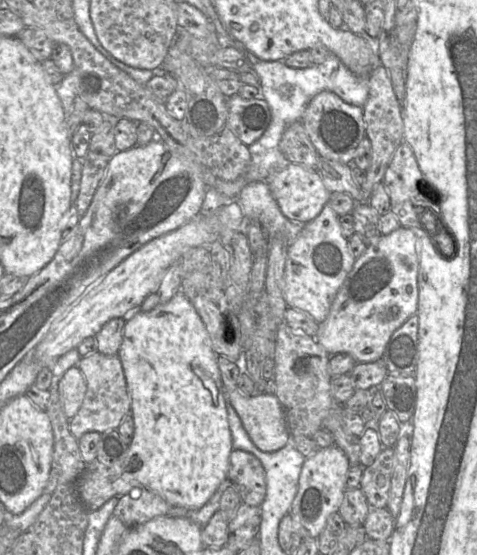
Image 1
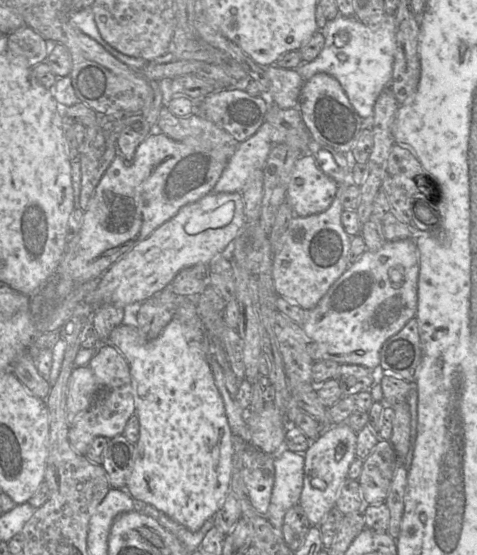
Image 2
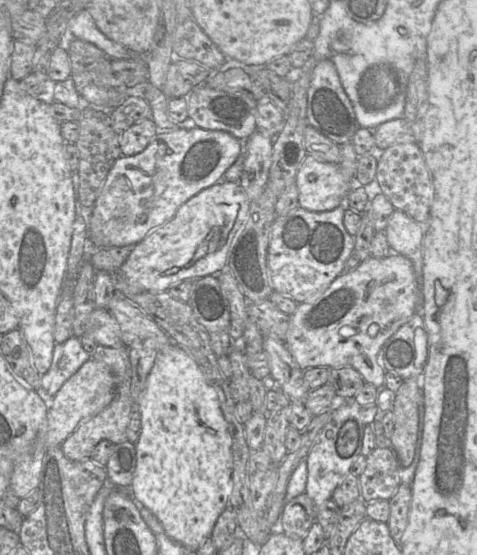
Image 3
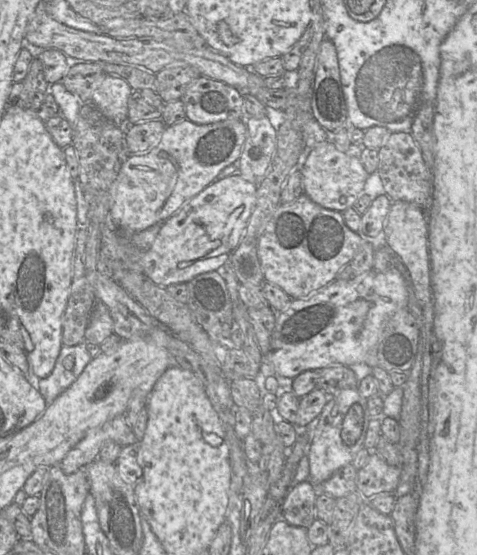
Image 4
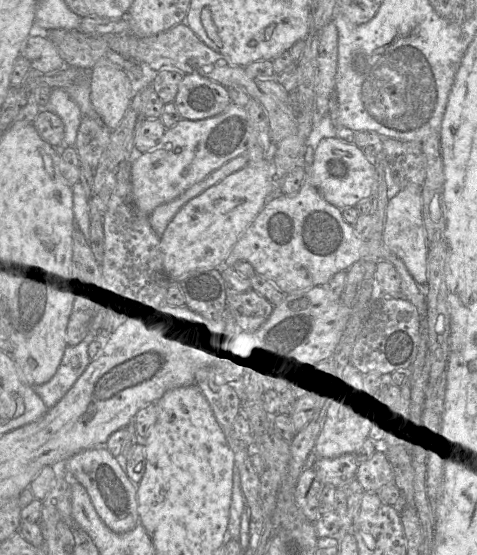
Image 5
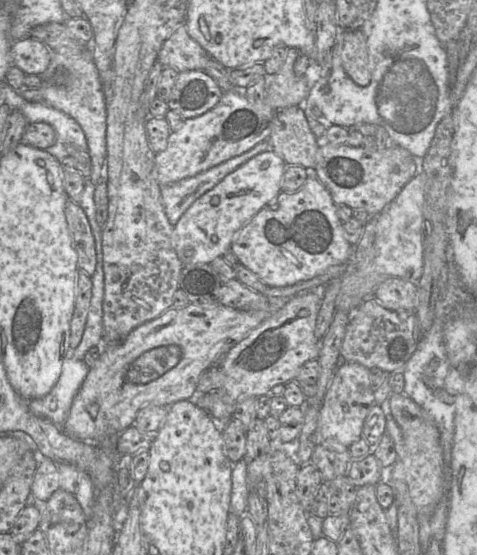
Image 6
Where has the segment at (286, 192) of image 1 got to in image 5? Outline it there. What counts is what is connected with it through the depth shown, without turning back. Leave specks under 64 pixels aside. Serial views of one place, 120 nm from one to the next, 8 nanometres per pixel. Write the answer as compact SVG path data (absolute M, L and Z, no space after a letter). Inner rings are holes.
M336 137L321 139L317 144L313 155L312 178L323 198L339 209L354 207L362 199L371 199L379 185L377 170L365 158L362 148Z

